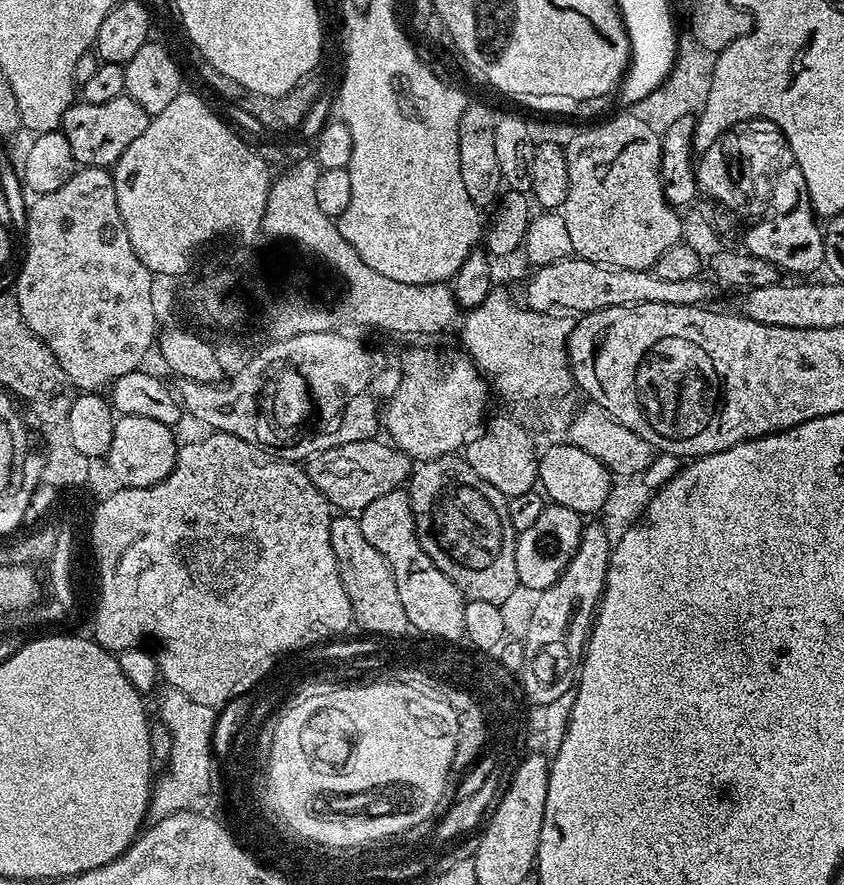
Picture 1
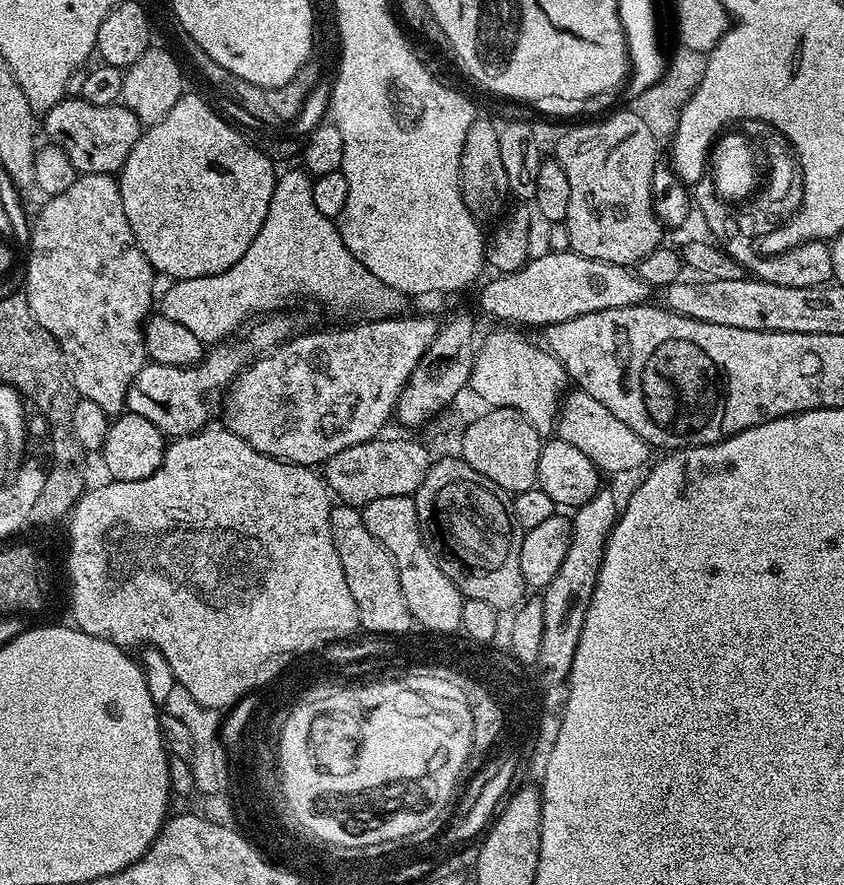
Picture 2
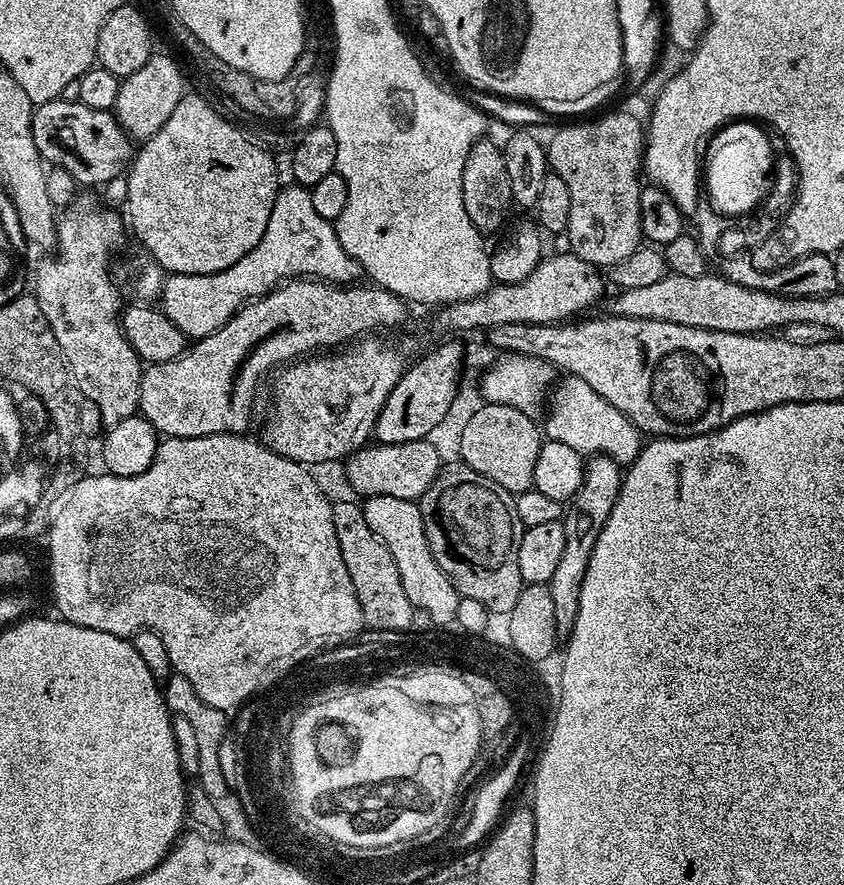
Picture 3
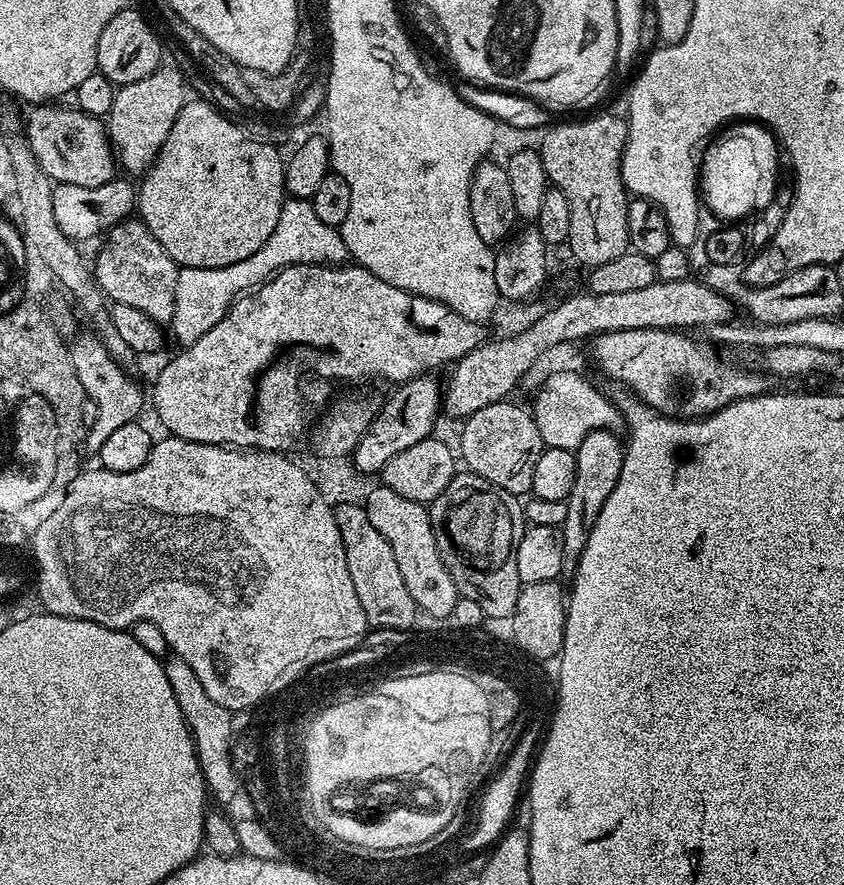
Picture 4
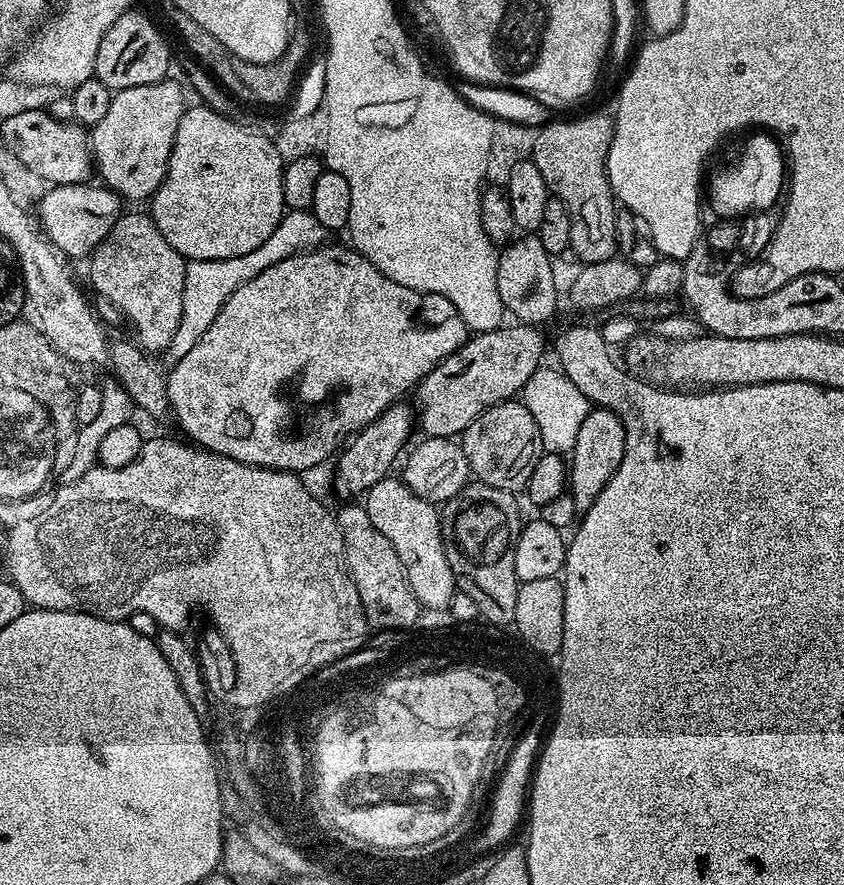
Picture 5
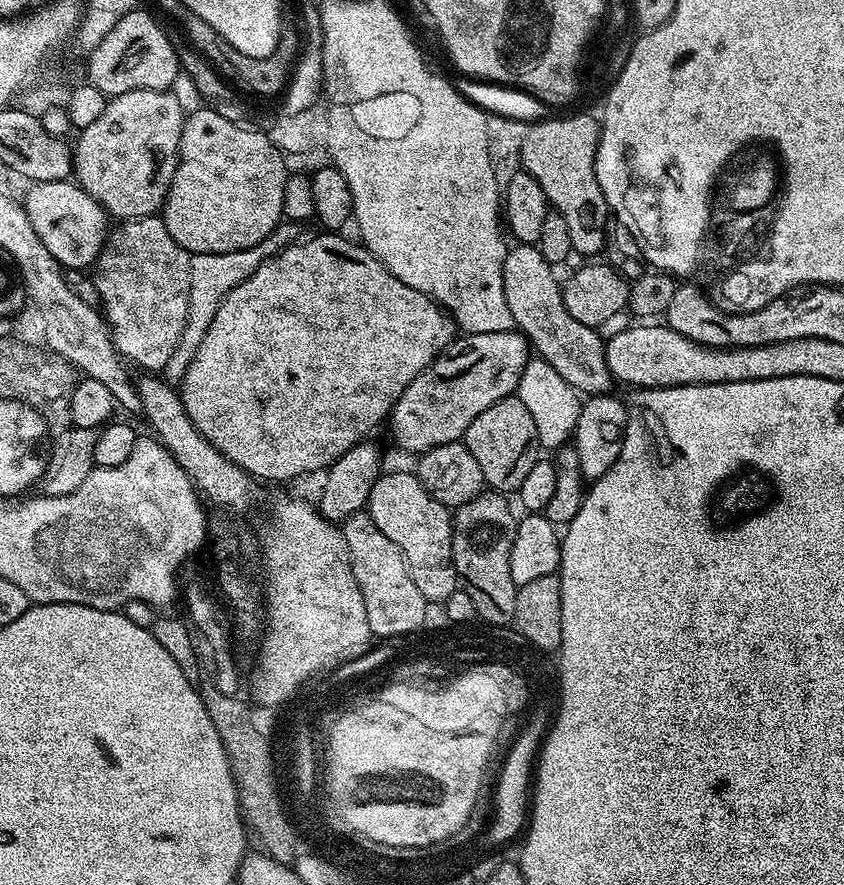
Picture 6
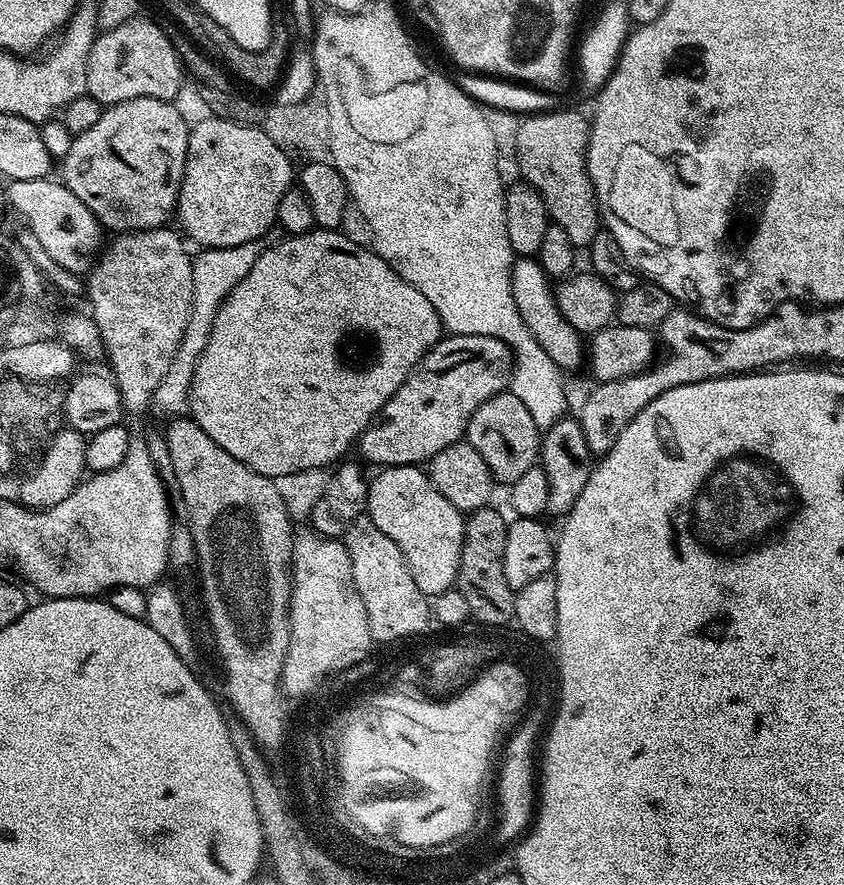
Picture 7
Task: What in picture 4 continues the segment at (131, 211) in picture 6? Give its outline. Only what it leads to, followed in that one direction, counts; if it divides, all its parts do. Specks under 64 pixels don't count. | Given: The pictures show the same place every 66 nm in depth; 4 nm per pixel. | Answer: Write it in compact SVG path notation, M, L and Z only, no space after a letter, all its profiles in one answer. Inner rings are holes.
M175 66L158 67L146 74L146 78L138 78L138 82L117 87L114 106L110 106L110 114L106 117L106 127L123 171L125 168L128 172L143 174L152 167L156 155L162 150L162 142L166 142L166 134L170 134L170 126L174 126L174 118L178 118L189 96L189 85Z

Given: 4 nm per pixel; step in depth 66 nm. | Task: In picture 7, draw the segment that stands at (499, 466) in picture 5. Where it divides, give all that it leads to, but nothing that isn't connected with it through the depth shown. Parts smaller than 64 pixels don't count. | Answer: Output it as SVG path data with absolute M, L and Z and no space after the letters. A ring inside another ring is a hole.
M510 390L499 392L494 398L482 402L478 410L468 423L466 442L482 454L486 464L490 466L492 477L495 481L510 486L526 474L526 470L537 467L542 456L540 448L540 436L542 440L542 430L534 426L534 417L530 410L526 410L526 405L517 398Z

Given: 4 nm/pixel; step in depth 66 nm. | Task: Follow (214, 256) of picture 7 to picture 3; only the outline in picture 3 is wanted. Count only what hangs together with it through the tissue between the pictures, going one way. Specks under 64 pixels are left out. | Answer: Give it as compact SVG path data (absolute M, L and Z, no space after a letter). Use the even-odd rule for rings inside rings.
M295 182L289 185L276 193L270 222L266 222L266 234L262 234L258 246L254 246L246 258L238 258L234 266L218 274L178 274L165 279L158 304L184 336L197 341L217 332L245 304L268 295L273 288L290 280L315 278L351 286L361 279L358 262L354 262L354 258L342 250L342 242L338 242L336 224L314 211L309 189Z

